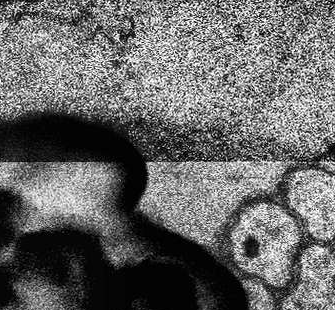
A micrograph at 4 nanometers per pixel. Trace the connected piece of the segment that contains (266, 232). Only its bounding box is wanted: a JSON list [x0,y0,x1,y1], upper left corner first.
[227,199,301,290]

